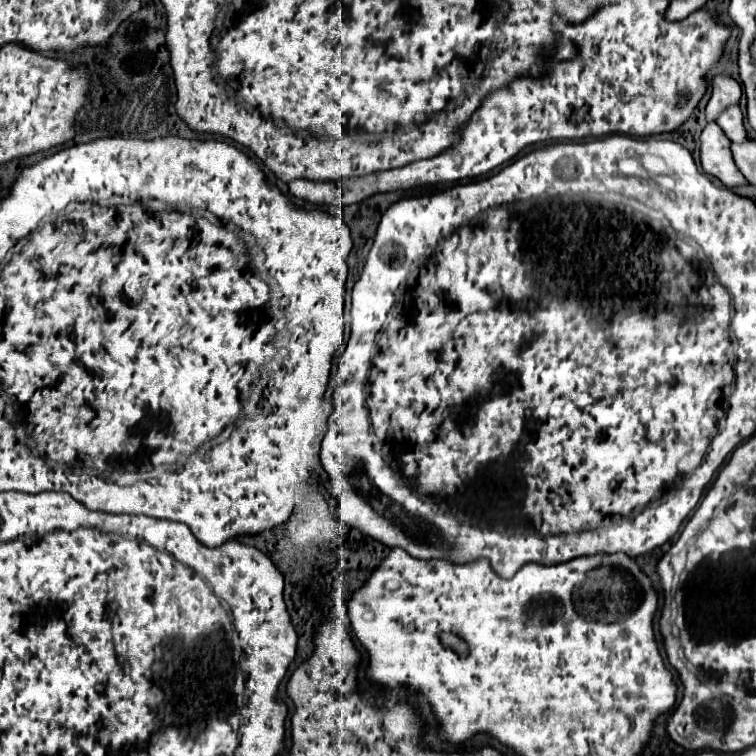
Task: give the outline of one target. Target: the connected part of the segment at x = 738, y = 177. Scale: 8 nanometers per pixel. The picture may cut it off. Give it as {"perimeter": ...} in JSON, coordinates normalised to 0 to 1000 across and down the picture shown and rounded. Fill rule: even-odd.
{"perimeter":[[[944,160],[929,171],[926,202],[929,202],[931,229],[950,234],[963,250],[987,245],[984,231],[976,226],[976,221],[968,213],[966,184],[958,179],[958,173]]]}

